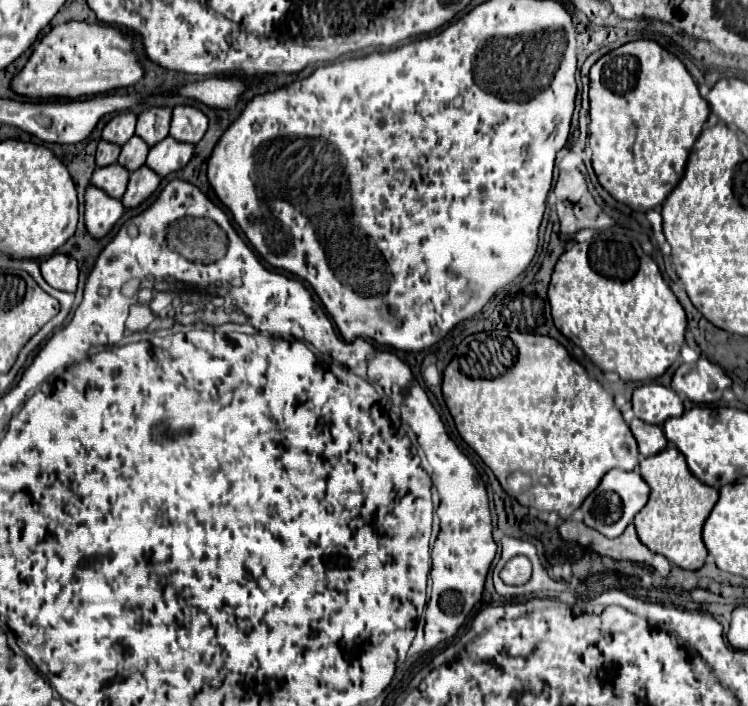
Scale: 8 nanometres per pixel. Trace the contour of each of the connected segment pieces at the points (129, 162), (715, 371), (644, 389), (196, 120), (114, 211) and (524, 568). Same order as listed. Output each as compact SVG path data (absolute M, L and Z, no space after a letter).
M134 136L132 140L128 140L128 144L124 144L118 164L124 166L128 172L134 172L136 168L144 166L146 156L148 156L148 146L144 144L144 140Z
M706 358L694 364L680 364L672 376L672 388L696 404L712 404L722 398L722 392L732 386L724 370Z
M654 382L638 386L634 390L632 408L634 408L636 418L648 424L656 424L656 426L662 426L666 418L682 416L684 412L680 396L672 388L666 388Z
M178 106L172 112L170 136L178 142L198 144L208 130L208 118L194 106Z
M88 186L86 190L86 230L94 240L108 236L114 224L122 218L124 206L120 200L106 196L102 190Z
M514 556L512 560L506 562L506 566L500 572L500 578L506 584L524 584L530 580L530 572L532 572L532 564L526 556Z

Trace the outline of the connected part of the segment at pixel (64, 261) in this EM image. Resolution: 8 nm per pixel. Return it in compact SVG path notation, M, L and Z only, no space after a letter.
M54 254L48 260L44 260L40 264L42 276L44 280L56 288L56 290L64 290L64 292L76 292L78 286L78 266L76 260L72 256L66 254Z

